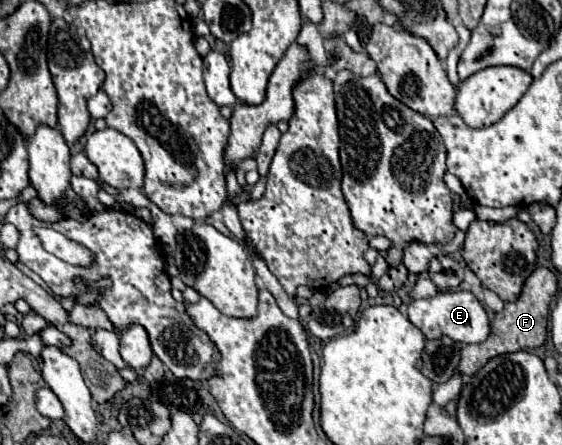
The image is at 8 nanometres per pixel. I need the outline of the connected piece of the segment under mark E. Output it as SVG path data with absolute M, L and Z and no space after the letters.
M469 291L439 293L429 299L413 299L409 303L409 321L423 331L427 339L439 339L443 335L459 343L481 343L489 335L489 317L479 299Z

